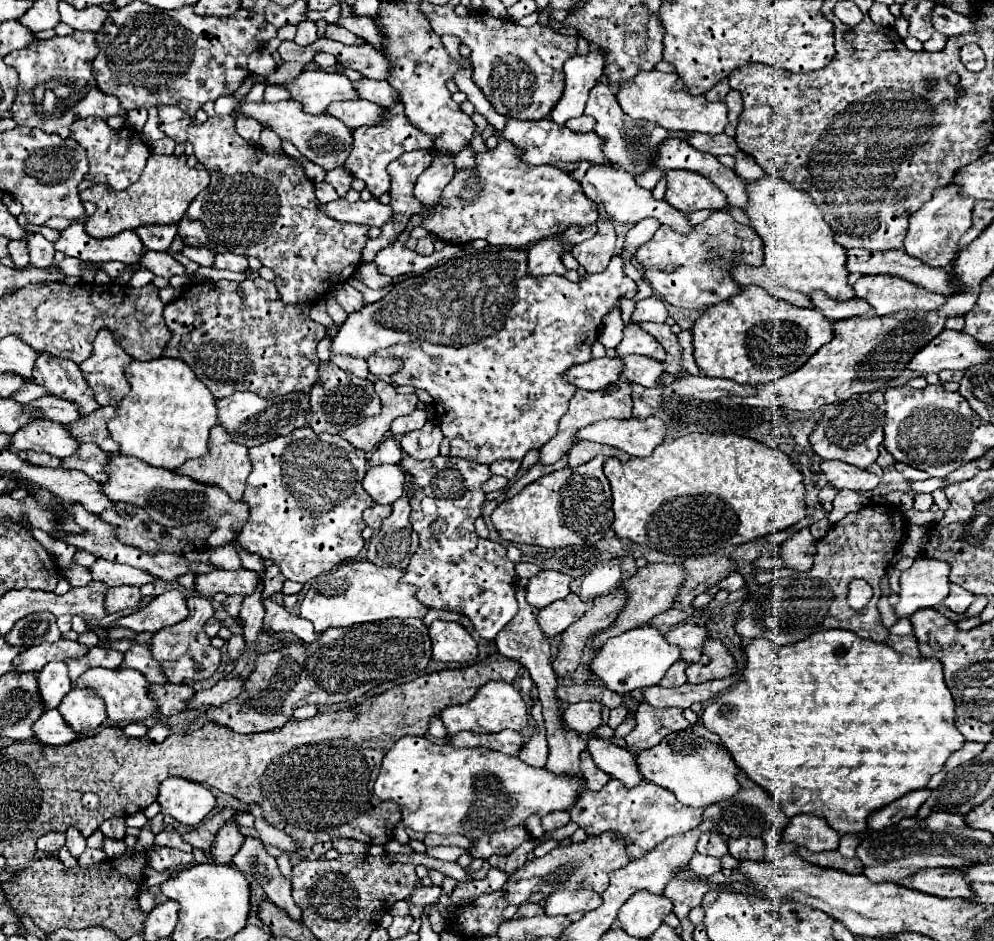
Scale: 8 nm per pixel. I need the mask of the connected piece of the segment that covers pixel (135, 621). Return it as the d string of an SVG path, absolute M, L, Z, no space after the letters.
M174 589L154 597L144 609L116 619L110 627L126 627L134 633L158 633L162 627L180 623L186 615L186 599Z

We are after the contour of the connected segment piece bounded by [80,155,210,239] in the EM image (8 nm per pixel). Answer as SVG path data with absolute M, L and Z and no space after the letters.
M150 155L142 177L126 191L112 191L106 185L92 185L80 193L82 201L92 201L96 213L86 219L88 235L96 239L114 237L126 229L136 229L140 225L172 225L182 219L194 197L206 189L210 183L210 173L206 169L194 169L186 165L186 155Z

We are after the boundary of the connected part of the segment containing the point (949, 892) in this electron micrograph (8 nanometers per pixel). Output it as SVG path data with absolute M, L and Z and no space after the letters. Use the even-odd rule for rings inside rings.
M922 869L916 875L906 877L902 885L936 897L974 897L968 879L964 879L964 875L958 873L958 869Z

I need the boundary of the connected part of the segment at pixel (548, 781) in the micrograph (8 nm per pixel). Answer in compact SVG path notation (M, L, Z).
M402 737L382 759L374 791L382 801L398 803L402 823L418 833L460 833L478 839L500 827L524 825L530 815L544 817L576 803L582 781L552 775L486 747L458 749L430 743L426 737Z

